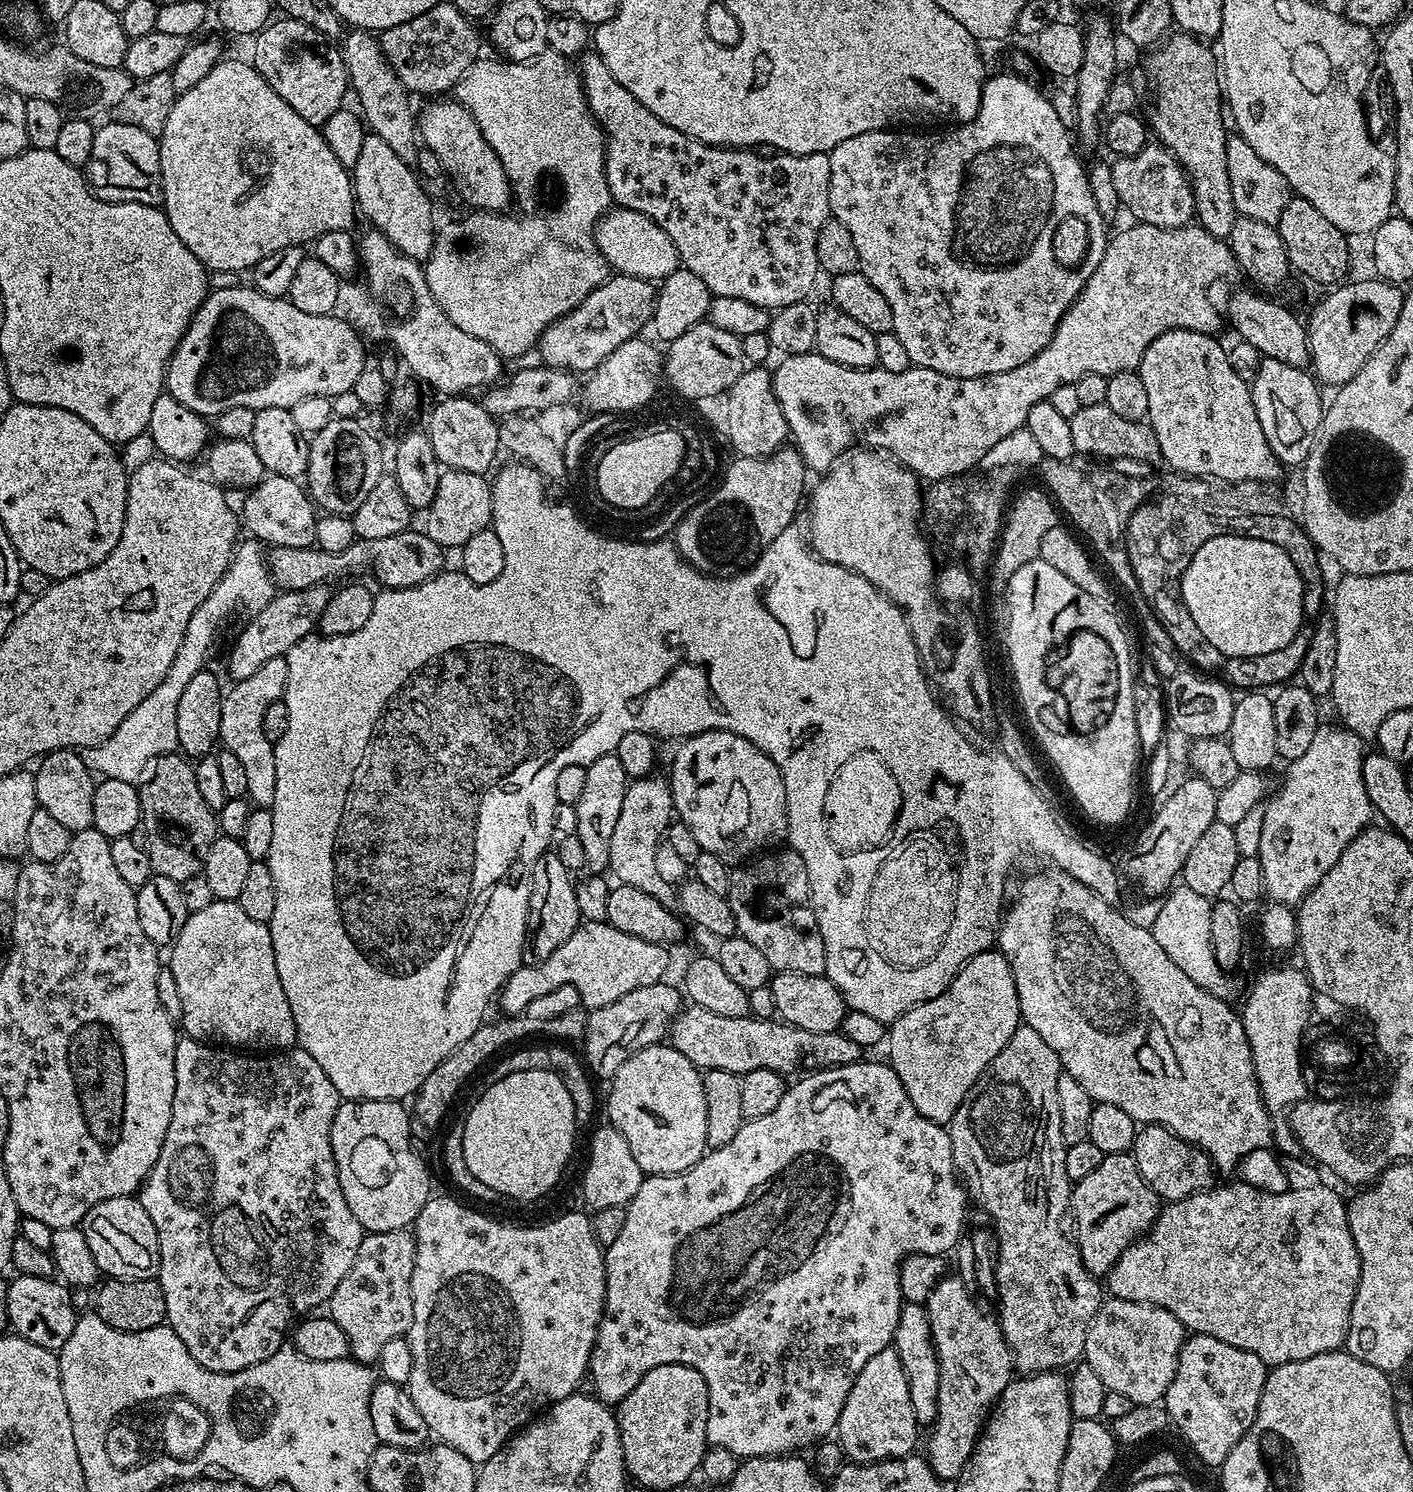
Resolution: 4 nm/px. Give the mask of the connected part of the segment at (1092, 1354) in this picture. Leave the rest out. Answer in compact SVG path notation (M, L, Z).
M1108 1298L1101 1303L1096 1316L1090 1322L1086 1334L1086 1346L1083 1359L1102 1378L1105 1389L1114 1394L1122 1394L1130 1398L1133 1406L1137 1404L1160 1404L1166 1390L1178 1370L1178 1354L1186 1339L1186 1330L1170 1310L1162 1306L1154 1306L1150 1302L1134 1302L1133 1300L1117 1300Z

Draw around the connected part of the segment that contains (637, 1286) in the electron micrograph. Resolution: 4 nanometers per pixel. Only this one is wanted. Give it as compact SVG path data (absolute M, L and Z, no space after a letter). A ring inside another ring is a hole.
M857 1062L846 1066L838 1066L837 1068L821 1068L801 1075L799 1077L801 1080L797 1084L795 1082L789 1083L786 1094L782 1094L782 1102L778 1102L778 1107L775 1110L770 1110L770 1114L764 1115L763 1118L745 1120L744 1125L738 1130L738 1134L734 1134L734 1138L730 1138L730 1142L726 1146L705 1151L700 1161L694 1166L690 1166L685 1172L675 1172L665 1176L645 1175L642 1186L638 1186L638 1194L634 1194L634 1198L626 1205L624 1229L619 1232L618 1239L615 1242L610 1242L604 1248L604 1269L606 1270L604 1318L600 1321L600 1328L596 1332L596 1345L588 1363L588 1371L590 1373L590 1384L592 1380L593 1386L596 1387L594 1389L595 1395L603 1400L605 1404L609 1406L619 1404L622 1398L626 1398L626 1394L630 1390L634 1390L634 1386L638 1386L638 1382L642 1382L645 1374L650 1370L654 1370L654 1366L685 1364L694 1370L698 1370L698 1374L702 1374L702 1378L708 1387L708 1443L713 1449L721 1448L722 1451L736 1456L735 1458L786 1456L804 1450L800 1448L809 1447L808 1449L811 1449L835 1433L836 1423L840 1421L840 1415L846 1406L846 1398L850 1394L850 1386L854 1386L854 1378L858 1378L862 1366L866 1366L866 1362L870 1362L870 1358L874 1358L874 1354L878 1354L878 1350L891 1345L896 1333L898 1314L902 1303L900 1287L898 1286L900 1263L907 1256L914 1254L944 1256L951 1253L965 1231L964 1196L966 1197L966 1192L958 1179L958 1169L952 1157L952 1147L950 1146L947 1127L928 1121L914 1108L913 1102L910 1102L910 1097L906 1094L906 1090L903 1089L902 1082L899 1081L898 1074L895 1073L891 1064L887 1062L881 1062L881 1064L864 1063Z

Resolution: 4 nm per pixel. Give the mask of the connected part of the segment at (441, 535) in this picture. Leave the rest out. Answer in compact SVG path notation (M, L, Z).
M444 470L441 471L438 491L434 494L434 502L426 509L428 525L426 531L438 546L445 550L458 550L466 542L470 542L473 534L478 530L489 527L493 523L494 513L492 511L492 485L487 475L479 472L467 472L466 470Z

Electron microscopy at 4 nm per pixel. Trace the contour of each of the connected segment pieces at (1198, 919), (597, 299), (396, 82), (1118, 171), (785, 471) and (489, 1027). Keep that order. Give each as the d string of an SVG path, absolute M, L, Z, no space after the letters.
M1183 886L1171 889L1159 901L1160 909L1150 923L1150 931L1154 934L1154 942L1170 954L1170 959L1183 970L1198 986L1202 986L1210 994L1227 997L1232 984L1228 981L1229 973L1220 968L1215 960L1214 946L1211 942L1210 912L1213 901L1207 896L1197 894Z
M619 274L609 275L603 284L598 285L577 308L570 310L564 316L558 317L553 324L549 324L547 330L540 336L538 341L538 353L545 365L549 368L563 368L564 371L573 374L591 374L622 342L635 340L641 335L643 328L649 327L656 301L657 285L650 280L622 276Z
M363 30L349 31L342 40L342 55L351 91L360 99L358 111L371 135L387 142L402 162L415 165L422 147L418 139L418 112L412 109L413 97L408 88L390 66L386 54L382 54L379 39Z
M1152 142L1144 147L1138 154L1130 156L1119 156L1112 163L1110 172L1110 186L1116 190L1123 209L1134 216L1137 223L1158 226L1159 228L1185 227L1195 215L1195 200L1192 188L1183 168L1177 162L1175 156L1163 145Z
M795 446L779 448L769 456L750 458L741 456L733 459L733 464L724 472L720 480L720 488L716 488L705 500L700 500L680 520L676 528L674 543L676 549L683 556L687 564L693 564L699 572L708 576L737 576L739 572L755 564L757 558L782 534L782 530L793 527L792 519L796 511L801 511L802 501L806 496L806 484L804 488L804 472L806 465Z
M521 1014L518 1016L505 1015L500 1019L504 1020L489 1019L487 1022L481 1024L478 1030L474 1030L474 1034L470 1038L466 1038L466 1042L462 1042L462 1046L455 1048L455 1050L425 1078L422 1086L414 1093L414 1099L411 1101L413 1104L410 1104L415 1119L417 1116L428 1128L438 1127L439 1124L447 1118L448 1111L451 1110L452 1103L456 1100L456 1095L464 1088L464 1083L466 1083L488 1059L491 1061L493 1057L503 1053L509 1046L520 1042L515 1042L515 1040L520 1040L523 1036L530 1035L536 1028L536 1020L532 1017L532 1014Z

